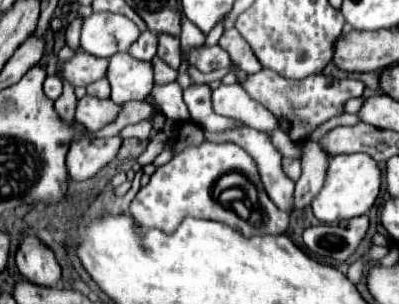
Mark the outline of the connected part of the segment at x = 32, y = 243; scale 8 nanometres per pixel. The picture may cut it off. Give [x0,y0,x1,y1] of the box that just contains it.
[16,235,60,287]

